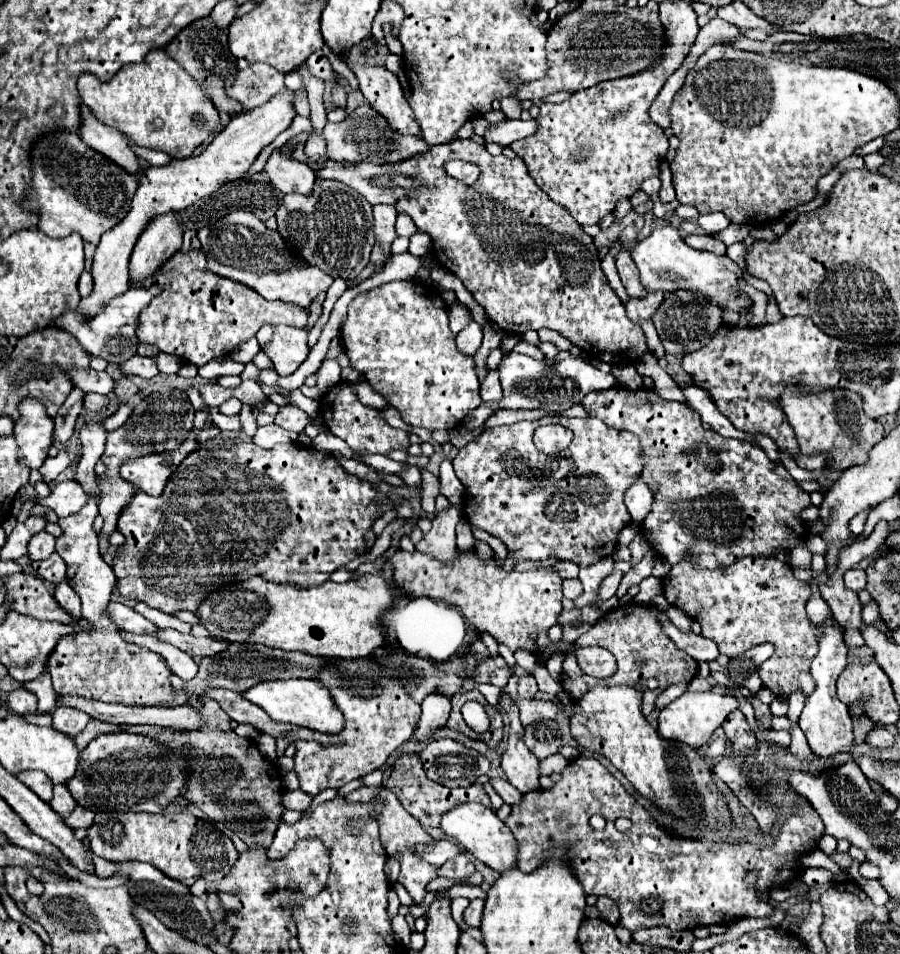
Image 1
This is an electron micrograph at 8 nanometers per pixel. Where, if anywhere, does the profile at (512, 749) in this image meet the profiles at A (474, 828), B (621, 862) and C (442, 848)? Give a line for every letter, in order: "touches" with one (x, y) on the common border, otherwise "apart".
A: apart
B: touches (530, 791)
C: apart

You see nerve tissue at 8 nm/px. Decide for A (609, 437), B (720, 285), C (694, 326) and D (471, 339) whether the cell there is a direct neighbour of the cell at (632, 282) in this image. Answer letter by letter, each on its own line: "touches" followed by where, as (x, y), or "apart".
A: apart
B: touches (637, 269)
C: apart
D: apart

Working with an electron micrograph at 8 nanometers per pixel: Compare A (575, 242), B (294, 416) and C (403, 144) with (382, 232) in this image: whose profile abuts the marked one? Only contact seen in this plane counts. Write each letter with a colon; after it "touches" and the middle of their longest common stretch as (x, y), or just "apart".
A: touches (388, 204)
B: apart
C: apart

